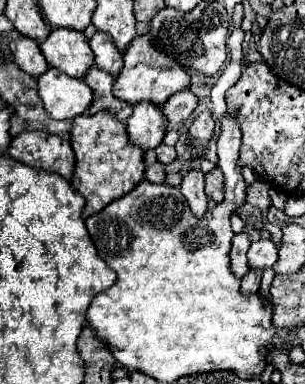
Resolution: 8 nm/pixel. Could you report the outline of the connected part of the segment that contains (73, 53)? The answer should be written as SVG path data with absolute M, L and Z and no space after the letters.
M53 29L41 43L41 53L47 63L69 77L83 79L93 67L93 51L87 37L77 29Z

